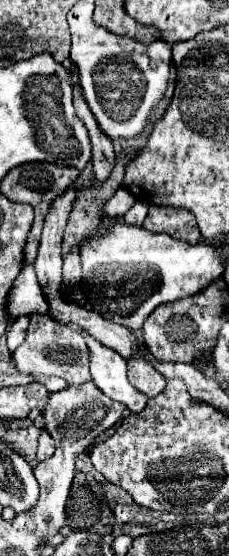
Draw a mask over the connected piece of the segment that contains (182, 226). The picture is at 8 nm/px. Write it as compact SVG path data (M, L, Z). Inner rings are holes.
M151 205L143 227L153 233L169 233L175 239L187 241L191 245L201 241L201 233L195 227L195 217L187 209L169 209L161 205Z

